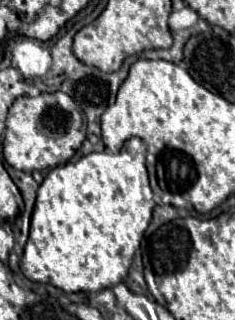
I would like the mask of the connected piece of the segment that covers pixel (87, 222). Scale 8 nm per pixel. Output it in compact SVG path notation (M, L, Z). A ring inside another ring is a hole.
M136 137L128 139L124 143L124 147L120 149L120 153L90 153L90 155L84 155L82 159L78 159L74 163L70 161L66 165L58 165L44 177L44 181L38 189L38 197L36 197L36 205L34 205L34 213L32 213L32 223L30 223L30 237L28 237L28 243L24 247L24 257L20 261L20 269L30 281L50 283L50 285L56 285L58 289L62 289L66 293L70 293L70 291L102 291L102 289L114 287L114 285L122 283L126 273L128 273L132 257L134 257L136 249L140 247L142 235L144 235L144 231L152 219L154 206L154 193L150 189L148 173L146 173L146 145Z

